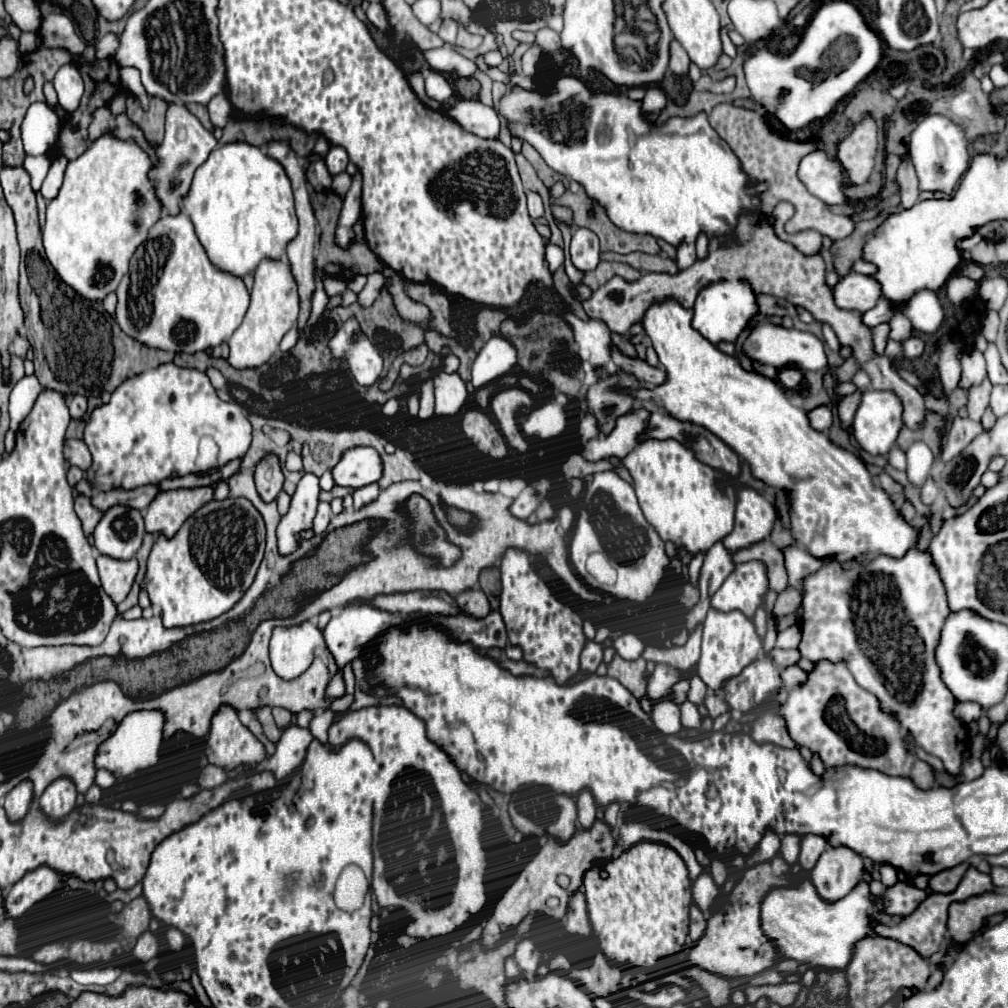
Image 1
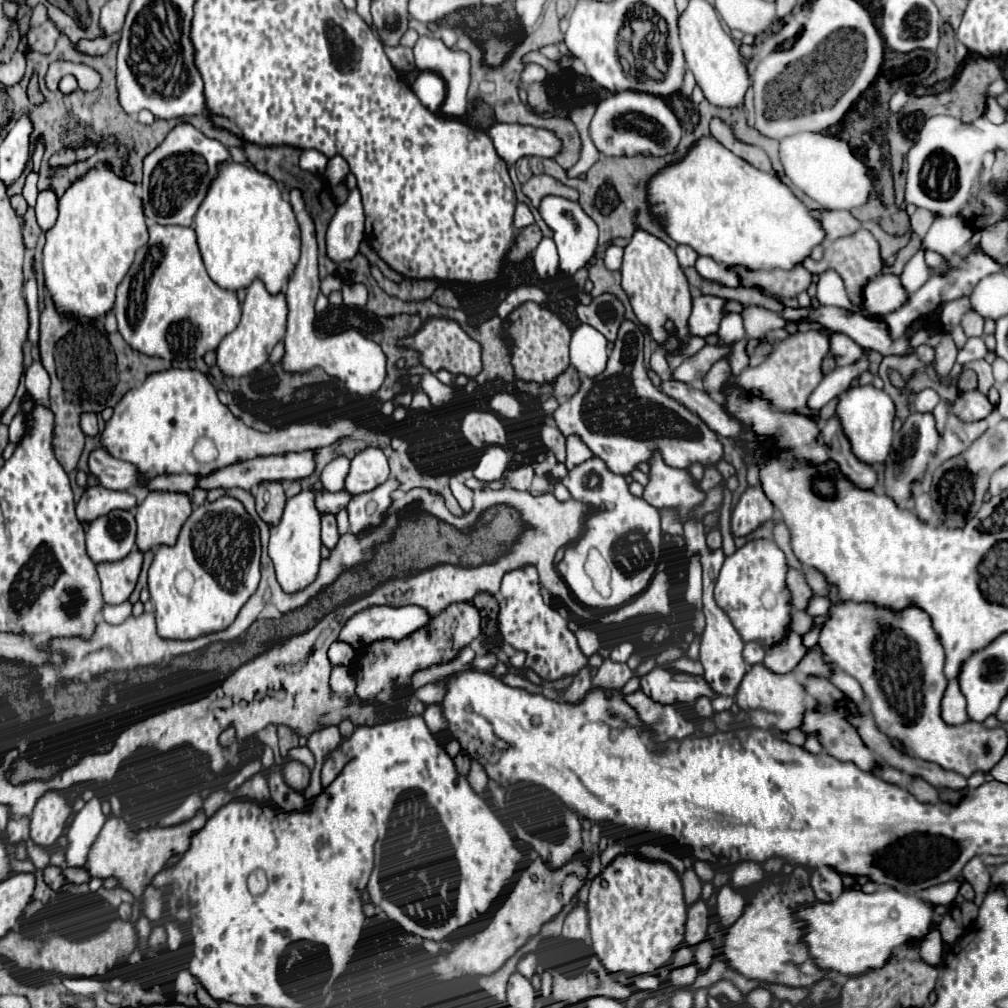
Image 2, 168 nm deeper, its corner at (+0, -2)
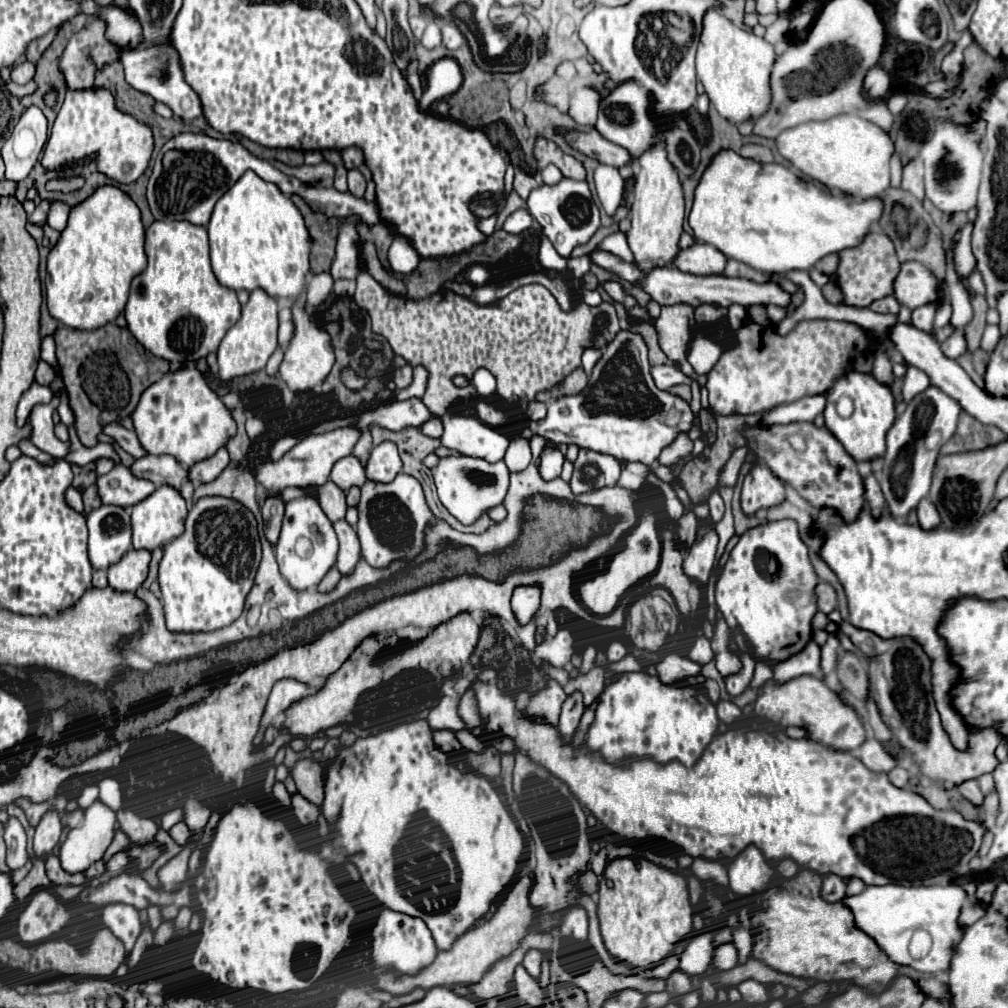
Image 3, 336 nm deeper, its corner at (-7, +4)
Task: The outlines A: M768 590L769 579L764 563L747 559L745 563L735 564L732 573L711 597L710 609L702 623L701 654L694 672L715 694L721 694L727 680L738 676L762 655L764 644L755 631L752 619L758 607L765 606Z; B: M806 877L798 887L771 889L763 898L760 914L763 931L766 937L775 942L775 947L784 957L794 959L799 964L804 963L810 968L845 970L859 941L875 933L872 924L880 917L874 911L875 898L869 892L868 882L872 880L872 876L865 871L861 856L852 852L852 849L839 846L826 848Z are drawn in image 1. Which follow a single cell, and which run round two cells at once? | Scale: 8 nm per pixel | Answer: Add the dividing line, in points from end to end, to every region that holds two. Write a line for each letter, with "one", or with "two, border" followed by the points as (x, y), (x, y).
A: two, border (710, 607), (712, 606), (724, 611), (735, 609), (751, 620)
B: two, border (806, 878), (816, 892), (829, 901), (837, 900), (846, 894), (860, 880), (867, 882)

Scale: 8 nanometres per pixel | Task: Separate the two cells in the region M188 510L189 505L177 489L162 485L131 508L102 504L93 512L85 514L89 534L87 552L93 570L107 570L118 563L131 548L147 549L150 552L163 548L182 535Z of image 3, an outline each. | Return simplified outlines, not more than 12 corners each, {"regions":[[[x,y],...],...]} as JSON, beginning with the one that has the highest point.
{"regions":[[[170,485],[131,507],[132,548],[180,537],[189,505]],[[102,504],[85,514],[93,570],[132,548],[131,508]]]}

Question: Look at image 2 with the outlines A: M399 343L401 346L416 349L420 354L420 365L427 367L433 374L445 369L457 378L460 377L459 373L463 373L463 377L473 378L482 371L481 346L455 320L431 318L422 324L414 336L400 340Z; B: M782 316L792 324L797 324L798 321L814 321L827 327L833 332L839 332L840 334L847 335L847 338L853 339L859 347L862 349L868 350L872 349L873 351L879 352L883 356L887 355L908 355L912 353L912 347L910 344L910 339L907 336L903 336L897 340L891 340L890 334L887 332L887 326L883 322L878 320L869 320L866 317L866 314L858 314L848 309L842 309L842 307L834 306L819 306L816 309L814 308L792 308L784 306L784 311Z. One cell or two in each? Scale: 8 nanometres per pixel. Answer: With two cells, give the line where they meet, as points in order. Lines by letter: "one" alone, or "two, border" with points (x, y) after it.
A: one
B: one

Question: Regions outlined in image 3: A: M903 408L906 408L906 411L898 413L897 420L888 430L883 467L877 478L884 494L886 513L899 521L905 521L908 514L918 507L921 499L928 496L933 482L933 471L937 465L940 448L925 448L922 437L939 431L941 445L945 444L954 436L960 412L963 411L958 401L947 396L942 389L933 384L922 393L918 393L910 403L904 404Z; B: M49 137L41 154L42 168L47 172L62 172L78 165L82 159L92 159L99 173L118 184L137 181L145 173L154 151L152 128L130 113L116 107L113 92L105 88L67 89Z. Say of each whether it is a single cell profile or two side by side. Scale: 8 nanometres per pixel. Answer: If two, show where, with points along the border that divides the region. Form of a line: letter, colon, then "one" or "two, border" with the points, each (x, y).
A: one
B: one

